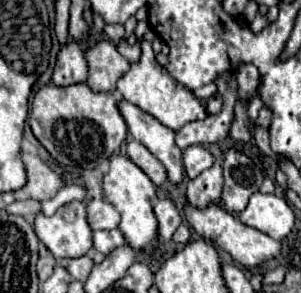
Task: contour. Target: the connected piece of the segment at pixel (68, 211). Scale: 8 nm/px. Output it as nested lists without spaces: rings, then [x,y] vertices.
[[[82,202],[60,208],[54,216],[38,212],[34,218],[34,232],[38,240],[58,258],[78,258],[92,248],[92,230],[86,222],[86,208]]]

